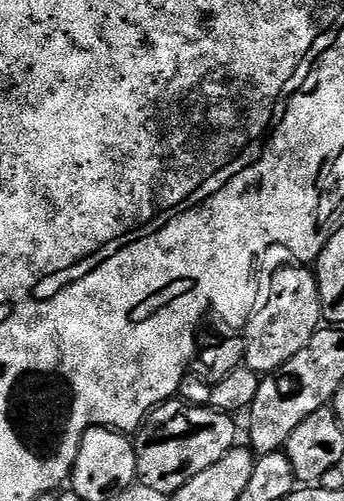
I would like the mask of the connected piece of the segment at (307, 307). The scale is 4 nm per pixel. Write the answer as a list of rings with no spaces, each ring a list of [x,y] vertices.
[[[302,264],[293,265],[282,266],[271,276],[270,295],[264,298],[244,327],[244,364],[260,376],[271,374],[273,370],[288,364],[288,360],[292,360],[292,356],[296,356],[296,352],[300,352],[300,348],[312,340],[324,322],[315,271]]]

